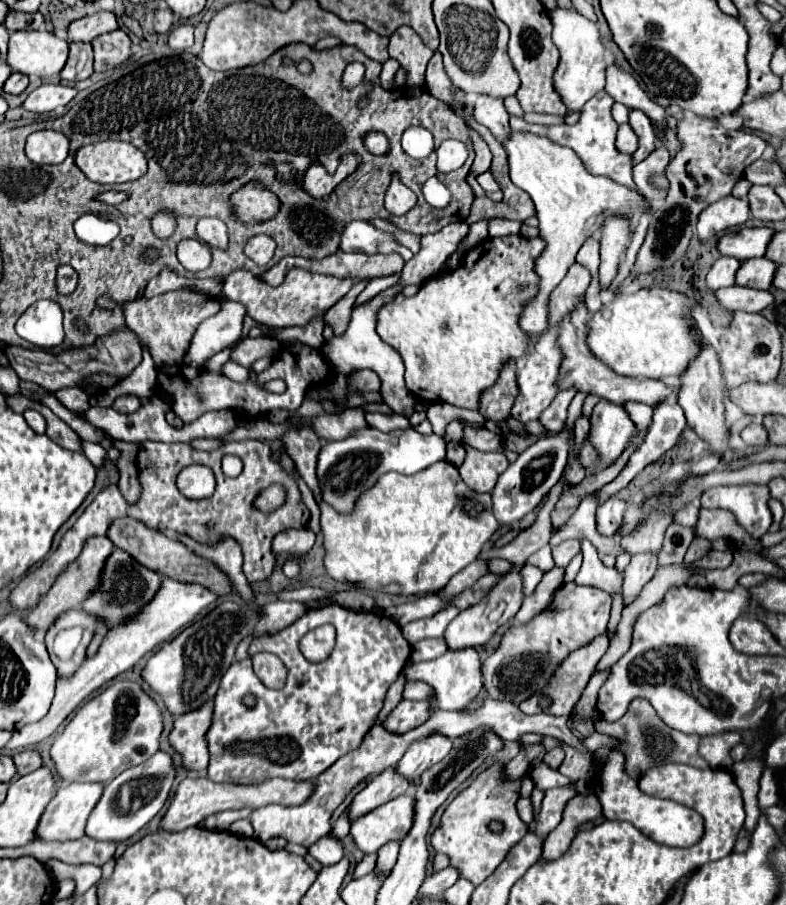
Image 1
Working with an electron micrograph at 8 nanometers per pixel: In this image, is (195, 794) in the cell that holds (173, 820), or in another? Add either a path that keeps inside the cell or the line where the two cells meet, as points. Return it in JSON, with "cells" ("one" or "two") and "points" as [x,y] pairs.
{"cells":"one","points":[[176,813],[186,811]]}

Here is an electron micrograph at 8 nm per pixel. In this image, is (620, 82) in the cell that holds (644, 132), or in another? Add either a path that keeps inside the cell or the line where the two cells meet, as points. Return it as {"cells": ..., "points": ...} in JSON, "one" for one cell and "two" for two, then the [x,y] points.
{"cells":"two","points":[[629,110],[641,111],[651,121],[652,125]]}

